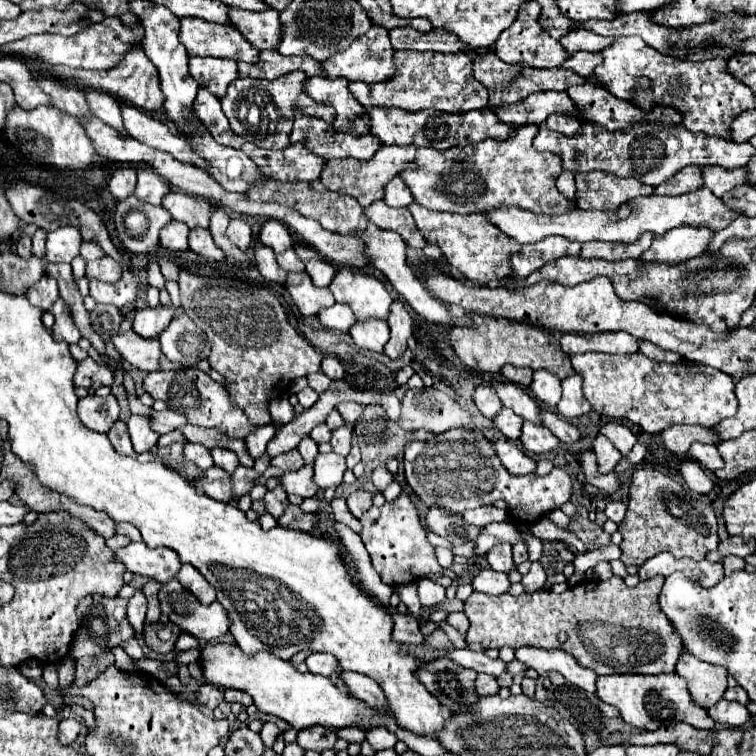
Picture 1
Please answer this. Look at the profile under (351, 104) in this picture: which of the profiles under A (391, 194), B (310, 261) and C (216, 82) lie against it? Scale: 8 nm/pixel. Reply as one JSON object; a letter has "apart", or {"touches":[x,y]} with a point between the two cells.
{"A":"apart","B":"apart","C":"apart"}

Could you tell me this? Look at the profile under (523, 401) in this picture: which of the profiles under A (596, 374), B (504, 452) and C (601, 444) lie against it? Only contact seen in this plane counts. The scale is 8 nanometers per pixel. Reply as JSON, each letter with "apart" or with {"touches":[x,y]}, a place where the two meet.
{"A":"apart","B":"apart","C":"apart"}

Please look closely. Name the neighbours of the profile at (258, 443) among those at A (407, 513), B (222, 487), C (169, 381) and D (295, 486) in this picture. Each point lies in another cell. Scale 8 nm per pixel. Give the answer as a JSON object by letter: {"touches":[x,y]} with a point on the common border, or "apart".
{"A":"apart","B":"apart","C":{"touches":[249,432]},"D":"apart"}

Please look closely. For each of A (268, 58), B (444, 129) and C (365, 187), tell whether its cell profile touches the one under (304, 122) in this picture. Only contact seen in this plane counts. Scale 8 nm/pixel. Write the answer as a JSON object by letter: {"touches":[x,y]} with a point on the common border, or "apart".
{"A":"apart","B":{"touches":[377,138]},"C":{"touches":[355,158]}}

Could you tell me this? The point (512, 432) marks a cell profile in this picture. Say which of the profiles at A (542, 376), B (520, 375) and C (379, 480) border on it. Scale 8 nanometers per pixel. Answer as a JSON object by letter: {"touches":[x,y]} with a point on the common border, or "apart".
{"A":"apart","B":"apart","C":"apart"}

